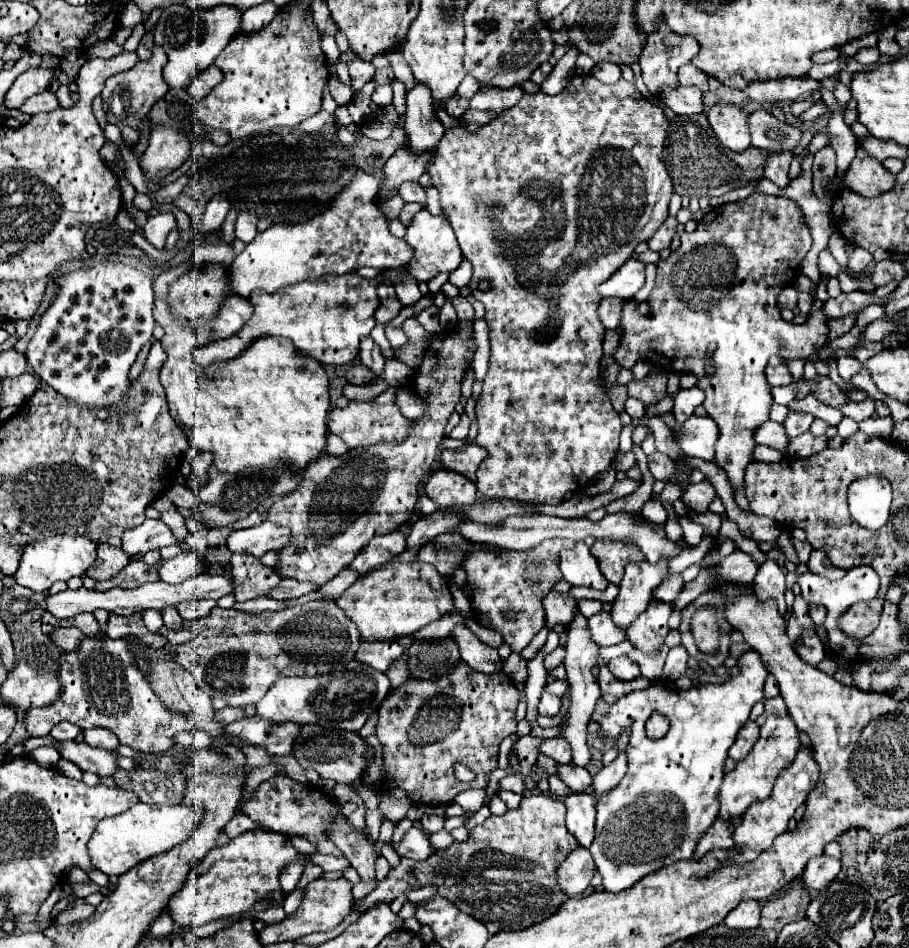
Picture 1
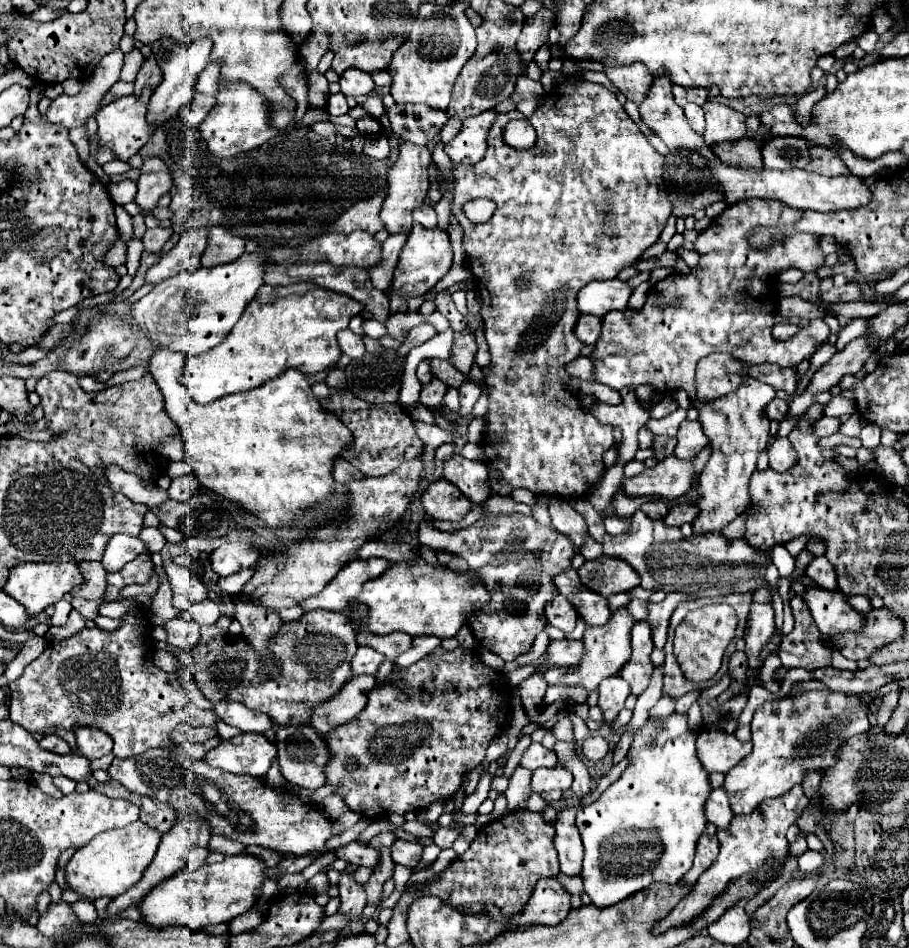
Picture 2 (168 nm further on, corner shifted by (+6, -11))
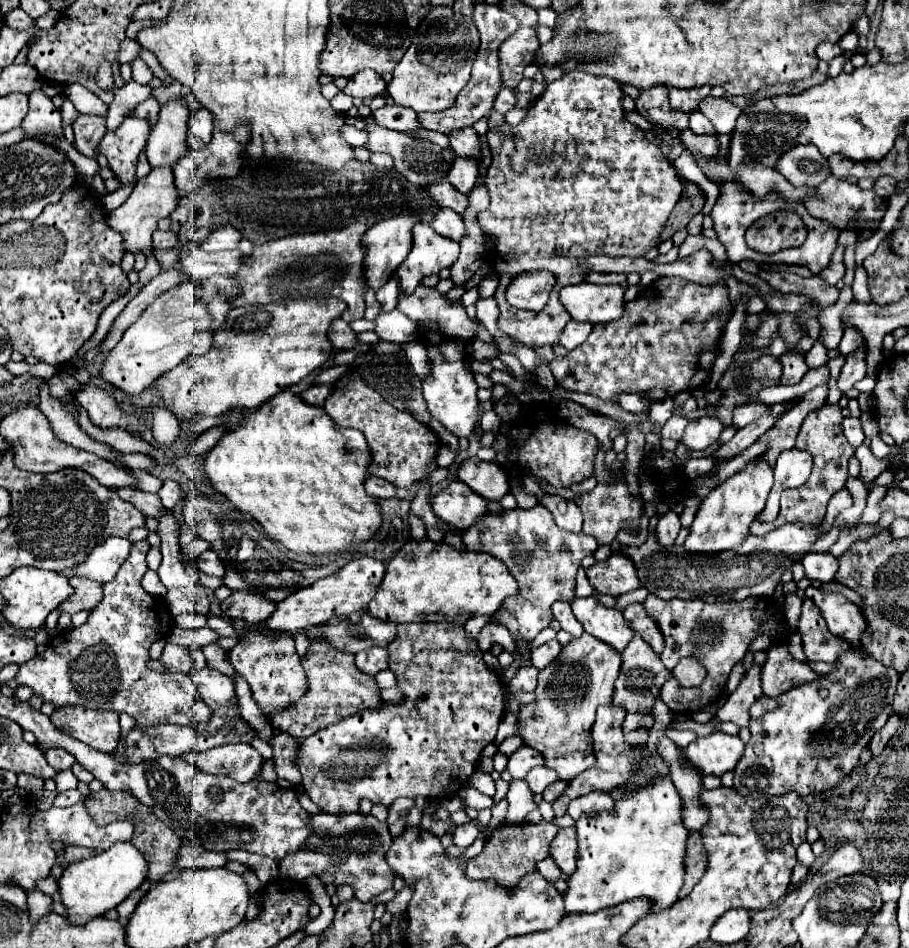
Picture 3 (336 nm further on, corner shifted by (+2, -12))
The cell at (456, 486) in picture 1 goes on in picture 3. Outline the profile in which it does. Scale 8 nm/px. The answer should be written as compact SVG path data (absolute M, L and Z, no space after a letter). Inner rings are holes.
M452 480L432 498L434 514L458 530L468 530L476 520L488 514L486 500L474 494L464 482Z

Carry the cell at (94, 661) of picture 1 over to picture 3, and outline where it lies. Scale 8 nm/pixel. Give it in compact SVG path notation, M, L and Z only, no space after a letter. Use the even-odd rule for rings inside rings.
M146 540L132 544L130 556L120 566L116 578L102 586L104 598L90 610L86 624L74 630L58 630L44 654L20 666L16 674L20 686L30 686L34 694L40 694L44 702L52 702L56 708L74 704L126 712L134 716L140 728L156 726L158 722L190 724L190 710L198 692L190 676L146 668L150 660L148 648L156 640L166 638L166 632L172 628L172 614L166 602L140 586L142 576L148 572L148 550L150 544Z

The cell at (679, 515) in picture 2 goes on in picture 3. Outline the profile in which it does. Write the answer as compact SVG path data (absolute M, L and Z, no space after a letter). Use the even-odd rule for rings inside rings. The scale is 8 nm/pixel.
M666 512L664 516L660 516L658 520L658 526L656 526L656 532L658 532L658 544L666 550L670 550L674 546L674 540L680 532L680 518L676 512Z

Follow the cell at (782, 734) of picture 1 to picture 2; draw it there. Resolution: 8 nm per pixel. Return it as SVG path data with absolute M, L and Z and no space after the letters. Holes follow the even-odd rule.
M806 691L802 697L794 699L780 699L774 703L764 703L756 713L750 723L752 727L752 753L742 759L734 769L726 773L724 789L730 799L730 809L734 815L748 815L754 809L760 807L760 803L768 797L778 797L786 791L790 791L796 783L802 783L806 769L812 771L822 771L836 761L838 747L842 745L844 739L864 733L870 729L868 721L868 711L866 707L858 701L858 695L846 695L846 693L826 693L826 691Z

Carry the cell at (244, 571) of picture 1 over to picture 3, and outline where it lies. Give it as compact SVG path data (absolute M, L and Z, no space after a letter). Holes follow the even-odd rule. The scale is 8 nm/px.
M250 634L238 642L238 646L230 652L230 664L234 670L244 676L252 688L252 698L262 708L268 718L274 710L282 710L292 706L308 692L308 678L300 664L300 656L294 648L294 638L290 634ZM270 638L278 638L278 642L270 642Z

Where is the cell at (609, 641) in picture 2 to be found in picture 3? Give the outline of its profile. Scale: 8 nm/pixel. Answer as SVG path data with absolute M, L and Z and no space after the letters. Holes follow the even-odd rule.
M590 634L572 638L554 662L538 674L538 686L534 690L536 700L532 704L522 704L516 722L518 736L524 746L538 750L544 756L544 766L554 770L560 780L570 782L582 770L594 766L594 748L590 742L590 728L594 724L596 708L612 702L614 682L618 678L622 658L604 642Z

